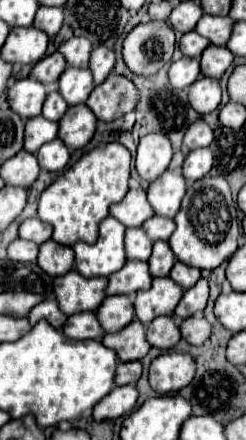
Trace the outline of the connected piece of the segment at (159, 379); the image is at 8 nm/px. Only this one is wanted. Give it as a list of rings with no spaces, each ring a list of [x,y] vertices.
[[[164,352],[150,364],[150,386],[158,394],[176,394],[196,374],[196,362],[188,352]]]

